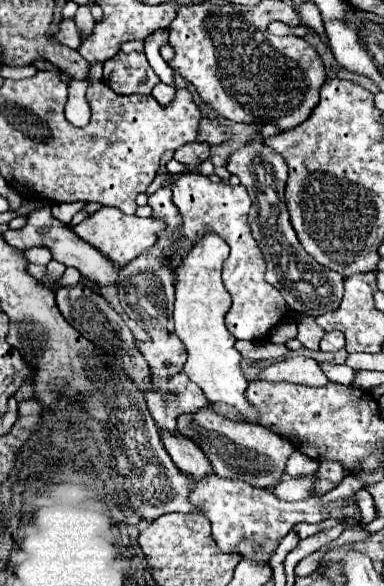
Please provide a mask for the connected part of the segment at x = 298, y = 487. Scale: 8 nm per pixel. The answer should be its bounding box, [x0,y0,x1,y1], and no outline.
[274,475,314,501]

